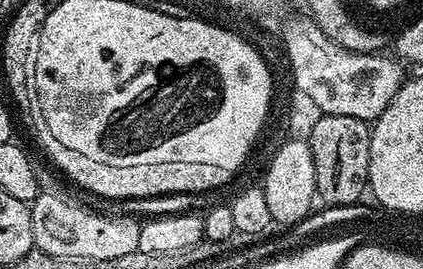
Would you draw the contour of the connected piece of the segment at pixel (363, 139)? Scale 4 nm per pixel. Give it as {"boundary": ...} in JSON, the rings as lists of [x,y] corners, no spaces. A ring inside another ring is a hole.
{"boundary":[[[322,114],[318,124],[306,139],[314,156],[314,180],[316,192],[325,198],[329,207],[355,206],[369,189],[368,165],[370,164],[370,140],[372,132],[367,121],[354,116]]]}

